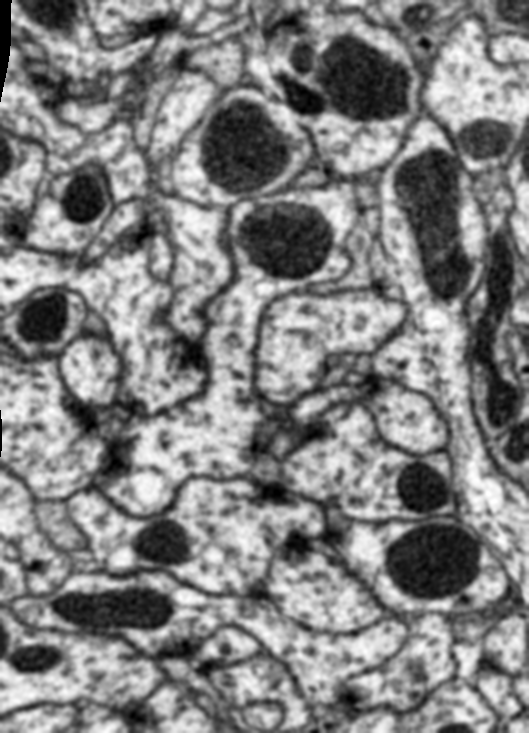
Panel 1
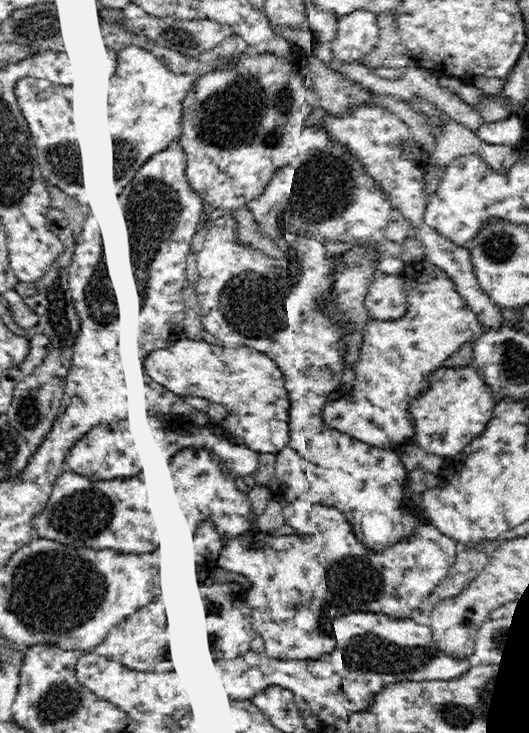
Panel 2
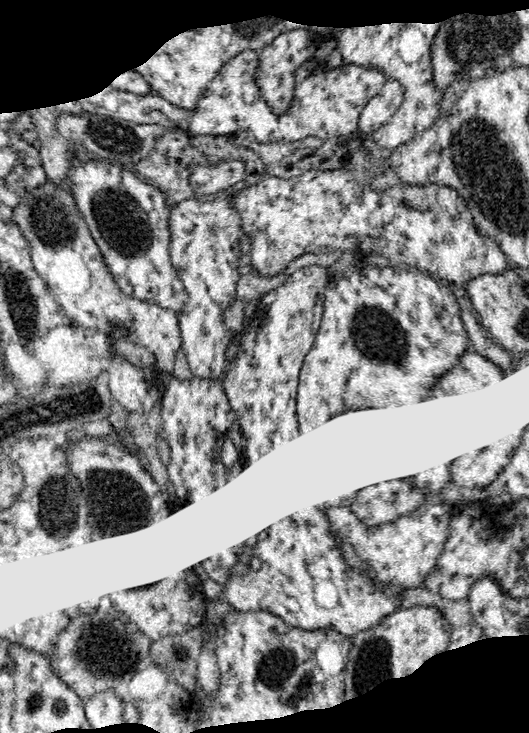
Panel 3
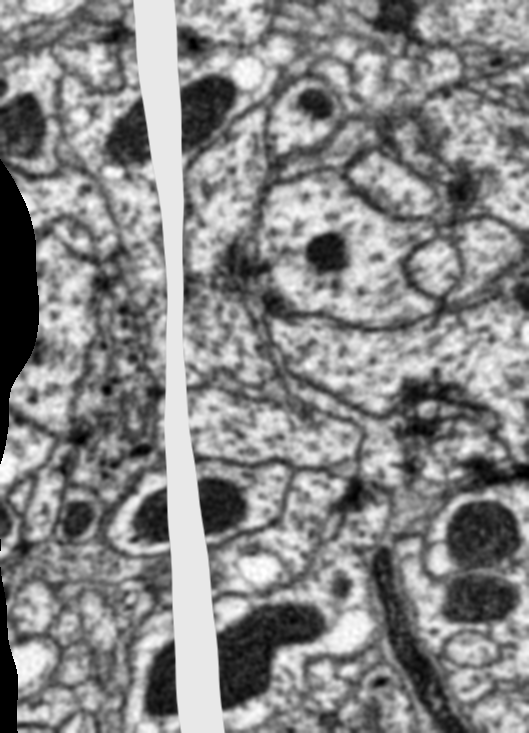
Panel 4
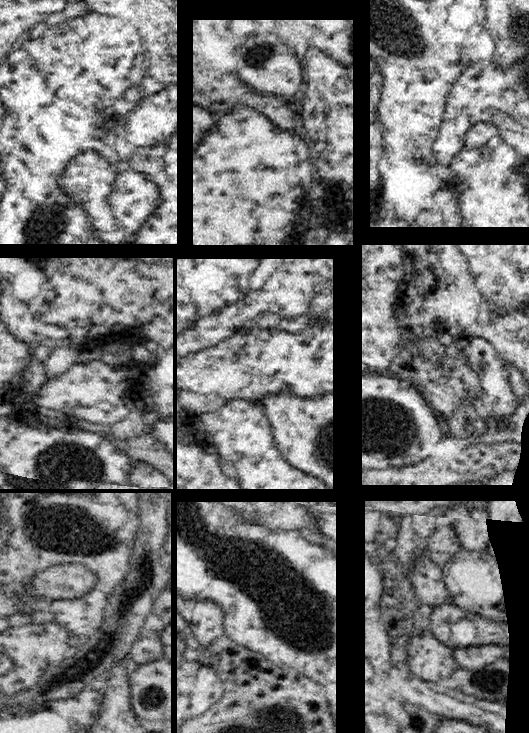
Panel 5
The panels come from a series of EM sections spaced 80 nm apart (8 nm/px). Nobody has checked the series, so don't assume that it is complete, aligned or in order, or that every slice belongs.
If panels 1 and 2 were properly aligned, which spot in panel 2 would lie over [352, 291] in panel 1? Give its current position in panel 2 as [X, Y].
[195, 349]

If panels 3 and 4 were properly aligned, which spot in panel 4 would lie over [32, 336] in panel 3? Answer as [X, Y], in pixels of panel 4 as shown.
[321, 619]

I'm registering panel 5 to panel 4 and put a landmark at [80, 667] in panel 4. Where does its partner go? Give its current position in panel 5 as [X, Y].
[428, 594]

